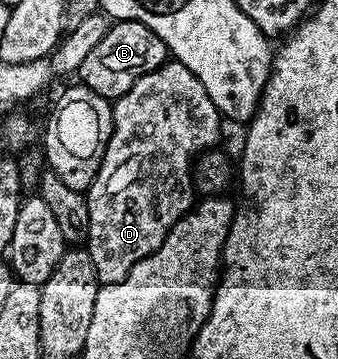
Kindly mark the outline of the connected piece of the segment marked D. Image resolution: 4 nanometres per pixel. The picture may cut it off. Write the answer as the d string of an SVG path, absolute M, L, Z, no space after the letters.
M168 61L162 63L157 69L153 69L149 73L145 73L145 77L141 77L133 85L133 89L129 89L129 93L122 95L120 99L114 100L113 110L111 113L111 136L107 142L105 149L105 157L99 166L97 177L91 186L85 192L87 208L89 209L89 217L85 221L87 227L87 240L85 246L87 252L93 257L93 269L97 273L100 284L116 283L121 281L129 273L129 269L133 269L133 265L137 265L137 261L141 261L145 257L149 257L149 253L153 253L161 245L161 241L165 239L171 226L187 214L193 206L193 184L191 182L191 169L193 160L200 153L214 148L215 143L219 139L219 123L221 124L221 116L217 105L213 105L213 101L209 101L209 93L205 93L205 85L201 85L201 81L197 81L197 77L193 77L193 73L189 73L189 69L185 69L185 65Z

